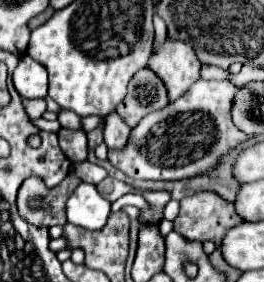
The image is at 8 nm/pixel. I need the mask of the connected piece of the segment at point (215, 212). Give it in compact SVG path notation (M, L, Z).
M197 192L181 200L181 210L175 218L175 232L187 240L215 242L215 262L223 264L221 240L227 230L237 224L243 224L243 218L235 212L233 202L223 200L215 192Z

